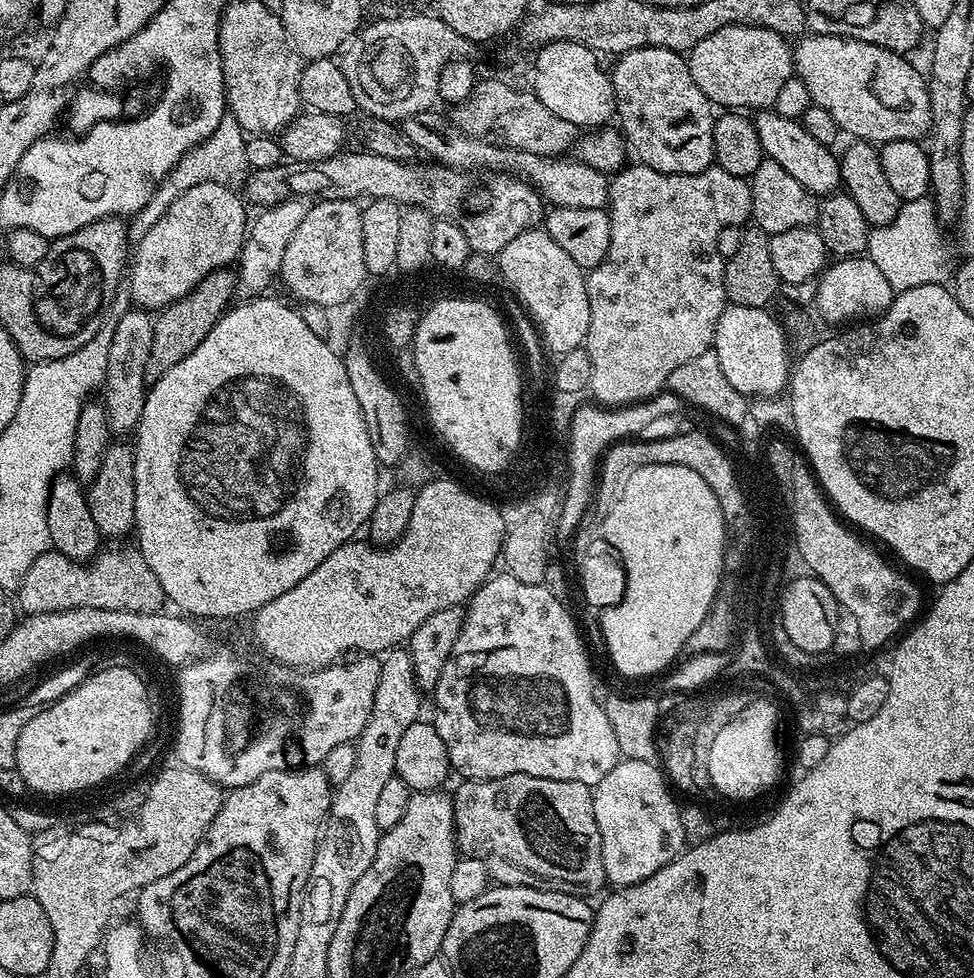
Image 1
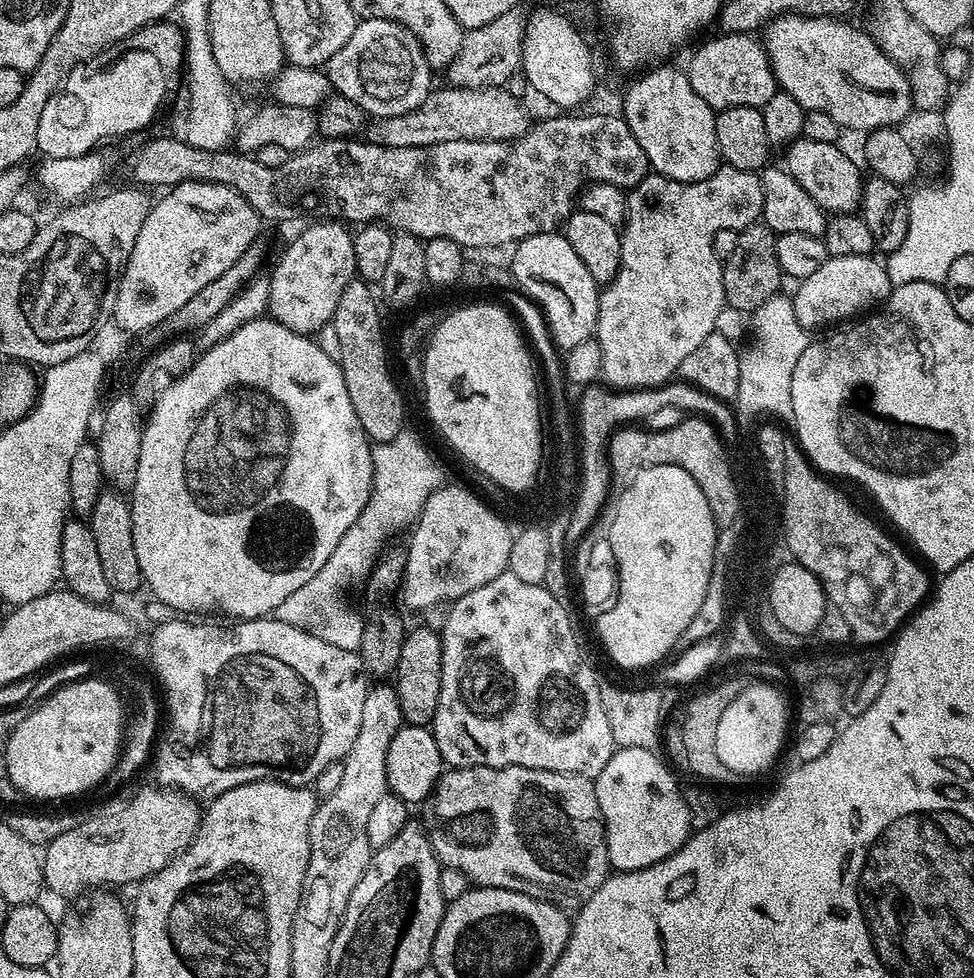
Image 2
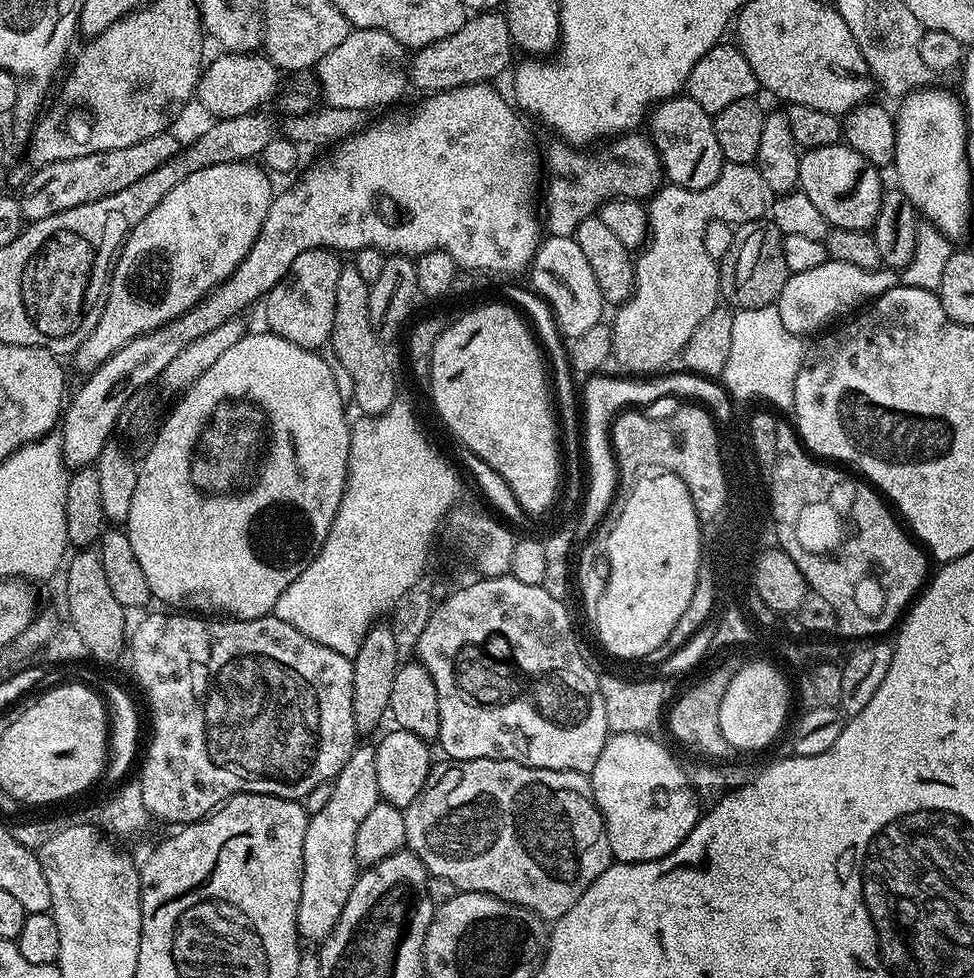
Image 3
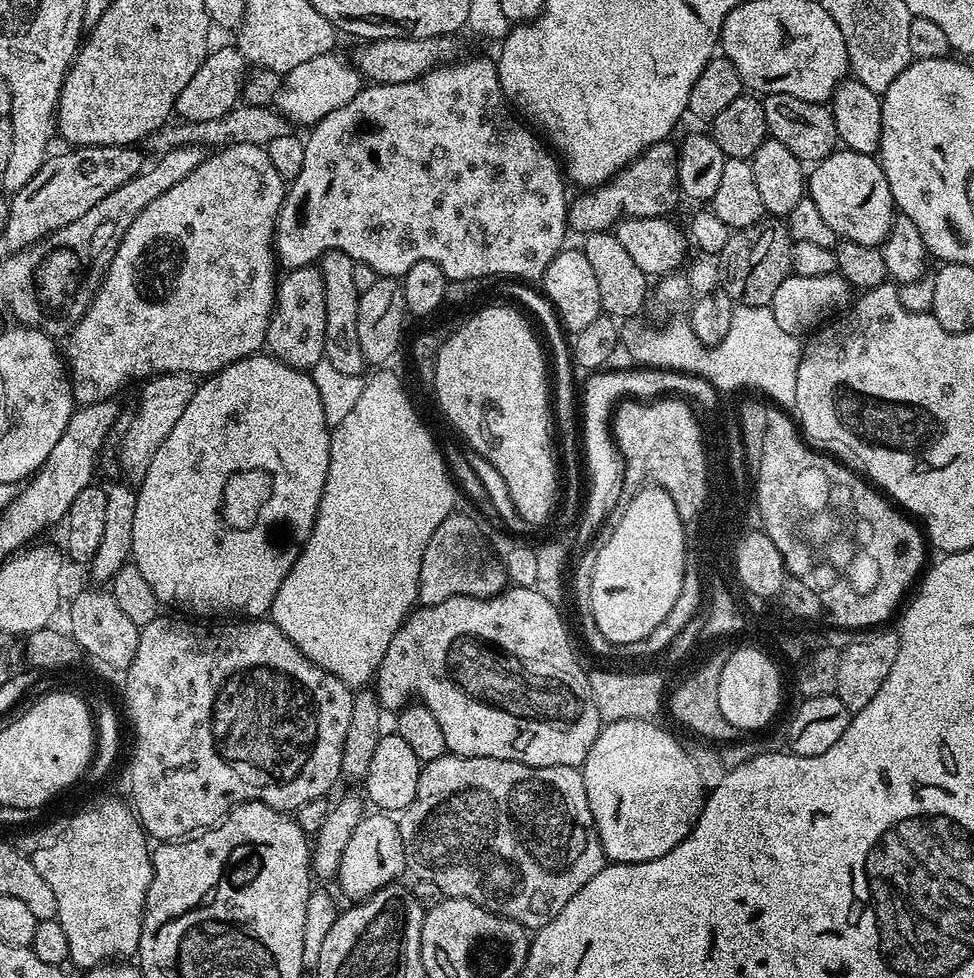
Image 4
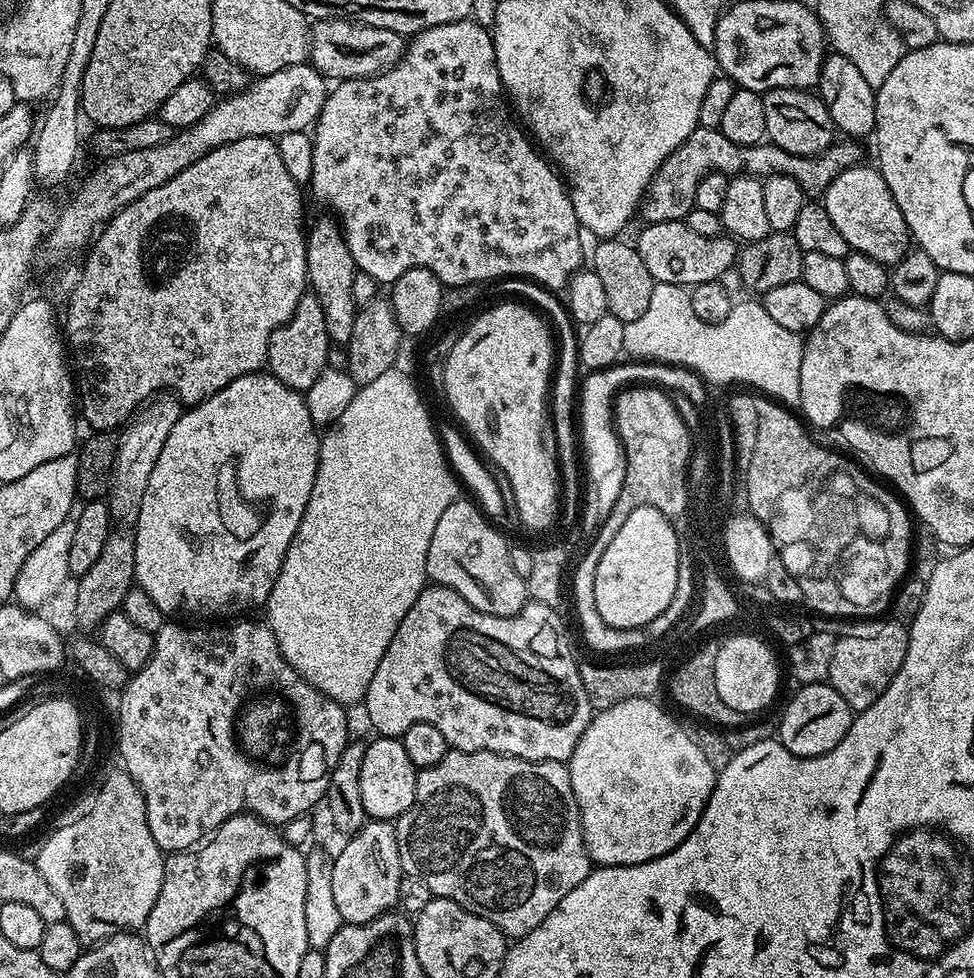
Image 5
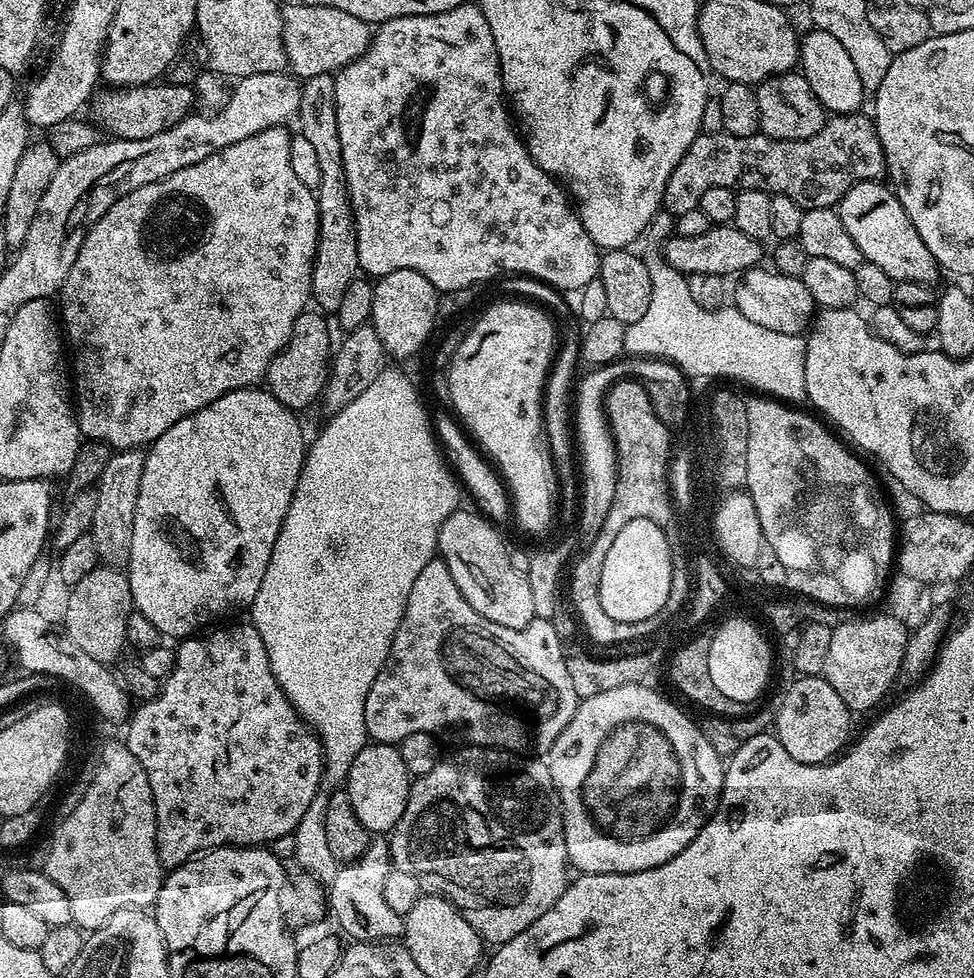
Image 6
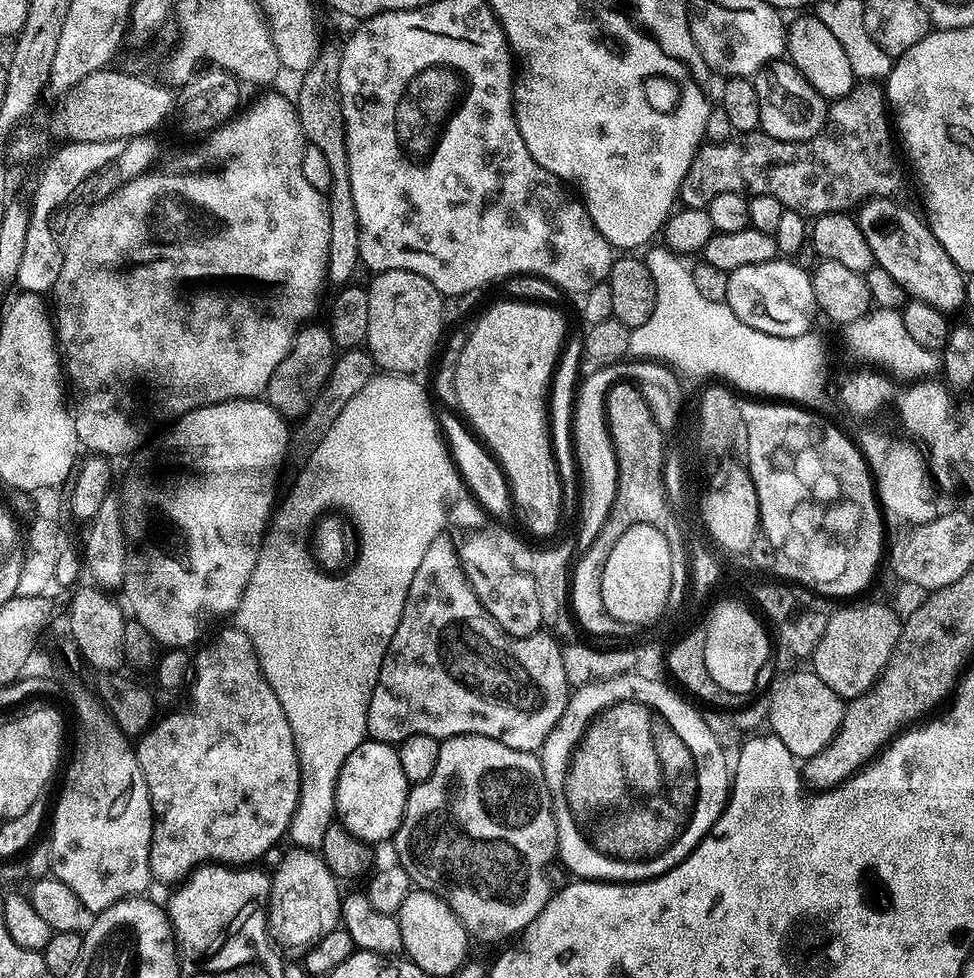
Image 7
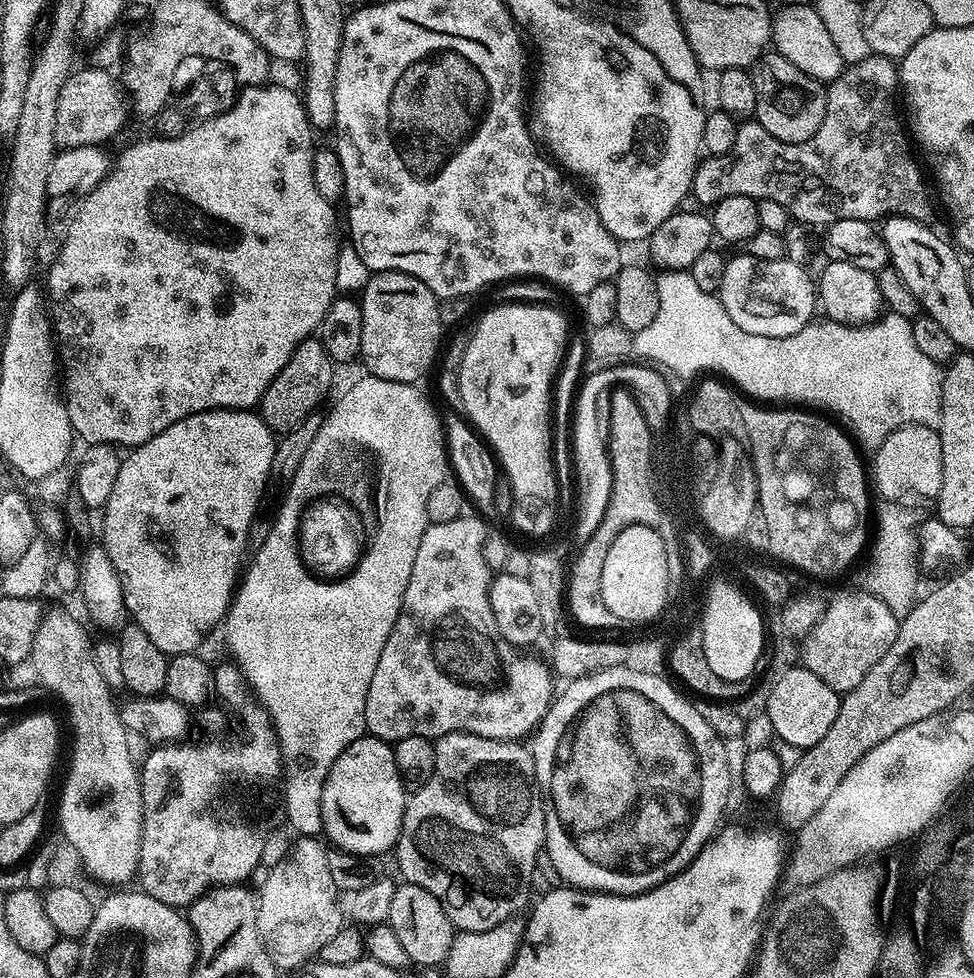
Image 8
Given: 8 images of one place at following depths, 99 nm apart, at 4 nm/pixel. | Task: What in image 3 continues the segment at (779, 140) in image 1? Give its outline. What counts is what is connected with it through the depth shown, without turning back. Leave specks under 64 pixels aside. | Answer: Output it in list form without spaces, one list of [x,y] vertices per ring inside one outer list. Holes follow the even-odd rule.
[[[843,142],[810,148],[800,158],[798,188],[810,198],[810,202],[814,202],[814,206],[818,206],[822,218],[826,218],[831,227],[866,232],[878,218],[882,195],[880,172],[877,165],[862,158],[862,154]]]

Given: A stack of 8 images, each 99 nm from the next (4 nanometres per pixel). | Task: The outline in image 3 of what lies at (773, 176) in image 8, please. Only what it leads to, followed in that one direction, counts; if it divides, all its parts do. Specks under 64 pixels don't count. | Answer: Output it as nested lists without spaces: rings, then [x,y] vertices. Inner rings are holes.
[[[633,130],[609,139],[592,150],[597,152],[581,150],[567,142],[555,143],[550,145],[548,153],[545,151],[542,156],[542,172],[546,177],[542,184],[542,224],[548,236],[575,237],[580,223],[608,200],[619,198],[644,202],[662,187],[660,155],[643,131]]]

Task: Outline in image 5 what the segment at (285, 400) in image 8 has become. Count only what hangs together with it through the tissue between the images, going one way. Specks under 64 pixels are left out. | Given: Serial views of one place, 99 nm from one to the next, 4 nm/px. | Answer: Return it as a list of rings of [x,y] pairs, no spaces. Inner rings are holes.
[[[306,294],[298,302],[292,317],[270,334],[267,367],[283,384],[304,394],[329,367],[328,348],[330,341],[326,334],[326,317],[322,315],[322,302],[318,302],[316,296]]]

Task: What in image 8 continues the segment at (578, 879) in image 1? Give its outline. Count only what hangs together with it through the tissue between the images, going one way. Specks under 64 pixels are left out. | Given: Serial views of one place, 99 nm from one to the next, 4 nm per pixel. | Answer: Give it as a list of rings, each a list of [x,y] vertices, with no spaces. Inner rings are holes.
[[[451,732],[439,737],[435,741],[436,753],[434,754],[434,774],[430,774],[430,782],[420,785],[407,797],[404,806],[404,817],[400,827],[400,837],[396,840],[394,857],[396,864],[405,881],[409,884],[422,886],[446,910],[453,929],[462,932],[481,932],[498,926],[504,920],[511,920],[517,915],[516,912],[524,903],[529,903],[528,895],[532,892],[532,875],[536,872],[536,859],[541,859],[544,847],[544,802],[539,788],[536,786],[536,771],[532,761],[531,751],[523,748],[523,743],[510,740],[491,740],[475,736],[472,732]]]

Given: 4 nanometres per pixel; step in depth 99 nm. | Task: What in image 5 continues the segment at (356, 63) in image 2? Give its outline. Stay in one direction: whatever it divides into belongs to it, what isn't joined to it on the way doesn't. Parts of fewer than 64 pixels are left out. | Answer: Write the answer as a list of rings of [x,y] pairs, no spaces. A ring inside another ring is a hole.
[[[305,62],[286,66],[269,76],[253,79],[247,88],[217,99],[212,105],[211,115],[228,116],[236,130],[222,136],[223,143],[229,144],[236,138],[251,136],[285,136],[287,132],[302,132],[311,129],[320,118],[324,99],[330,91],[329,81],[315,66]]]

